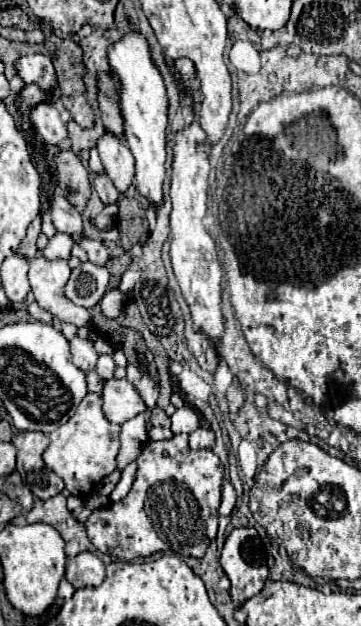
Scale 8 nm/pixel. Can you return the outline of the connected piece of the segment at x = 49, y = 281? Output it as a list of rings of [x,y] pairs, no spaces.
[[[37,255],[29,259],[29,283],[35,293],[35,301],[53,313],[59,321],[75,323],[77,327],[89,325],[89,311],[77,313],[77,307],[63,297],[63,287],[69,279],[71,267],[67,261],[57,259],[45,259],[43,255]]]

